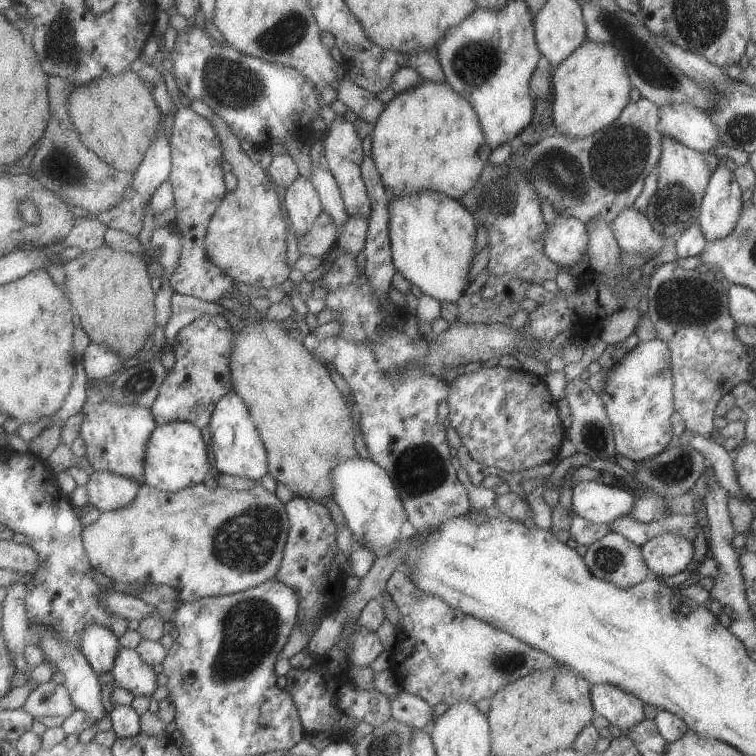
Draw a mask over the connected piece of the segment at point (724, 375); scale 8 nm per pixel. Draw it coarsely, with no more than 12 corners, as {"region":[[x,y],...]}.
{"region":[[662,264],[643,307],[672,406],[709,437],[755,370],[716,271]]}

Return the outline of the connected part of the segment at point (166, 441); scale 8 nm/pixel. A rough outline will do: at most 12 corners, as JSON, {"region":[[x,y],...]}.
{"region":[[186,421],[148,435],[143,484],[175,493],[209,467],[200,429]]}

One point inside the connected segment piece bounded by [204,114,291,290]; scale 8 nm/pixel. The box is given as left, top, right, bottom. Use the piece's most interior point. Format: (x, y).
(245, 238)

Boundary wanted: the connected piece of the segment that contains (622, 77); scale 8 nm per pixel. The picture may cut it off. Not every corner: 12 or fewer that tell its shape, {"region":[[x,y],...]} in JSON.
{"region":[[586,40],[551,69],[552,125],[585,137],[632,89],[622,52]]}

